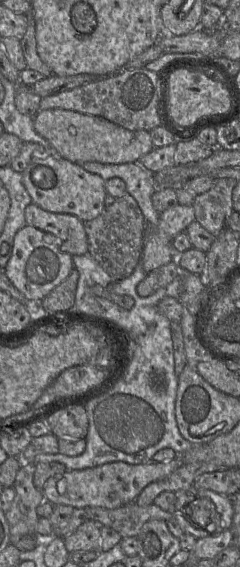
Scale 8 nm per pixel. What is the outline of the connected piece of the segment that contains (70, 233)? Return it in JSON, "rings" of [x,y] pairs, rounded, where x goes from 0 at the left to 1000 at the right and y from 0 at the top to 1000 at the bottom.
{"rings":[[[129,358],[104,367],[117,399],[200,409],[246,420],[250,441],[300,451],[367,446],[350,392],[296,377],[217,376]]]}

